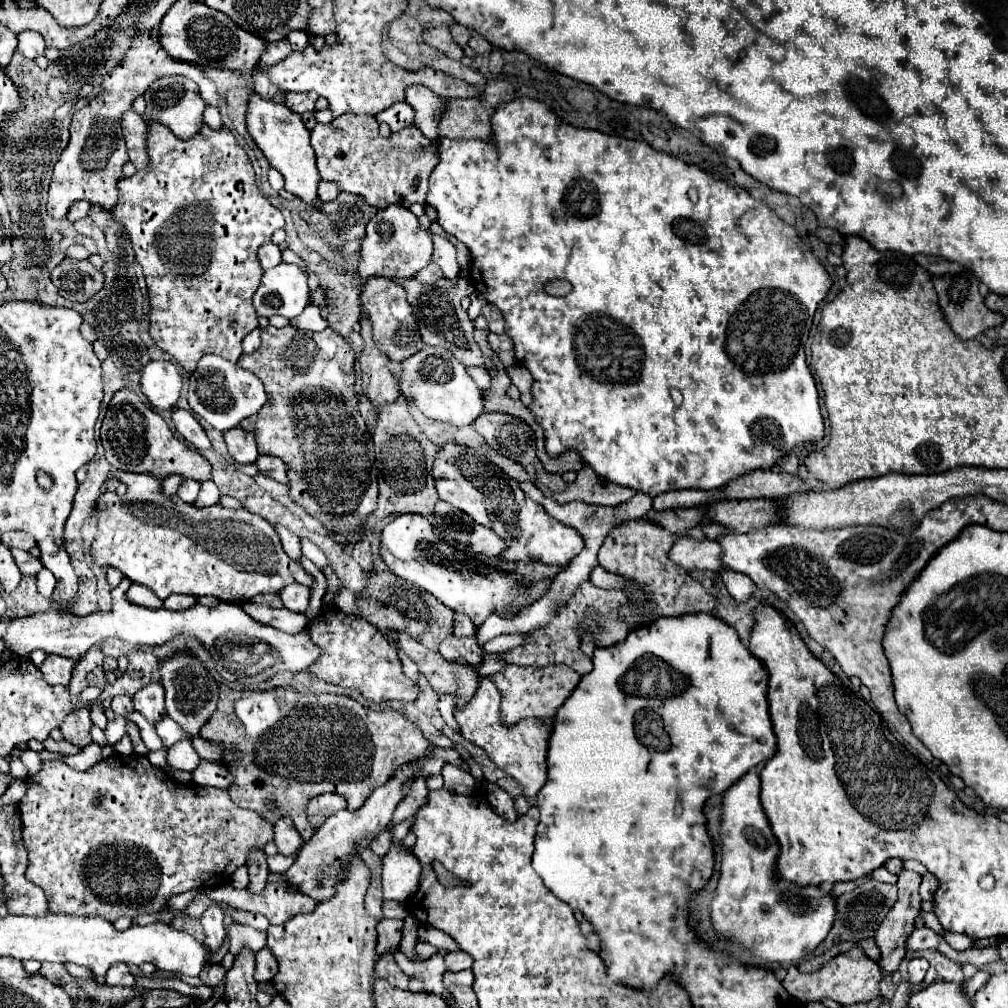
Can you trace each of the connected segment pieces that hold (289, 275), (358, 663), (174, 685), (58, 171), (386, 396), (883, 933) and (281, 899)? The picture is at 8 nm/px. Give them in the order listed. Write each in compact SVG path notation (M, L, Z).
M279 263L261 277L261 285L253 295L253 307L257 315L271 317L283 315L293 319L303 313L309 303L307 275L299 265Z
M323 609L323 613L311 623L309 635L325 651L325 655L321 655L321 659L313 667L309 667L309 673L333 685L357 689L363 693L365 699L375 703L389 699L417 699L419 689L413 685L411 679L403 675L397 647L389 639L385 639L369 621L347 617L339 609Z
M173 655L173 659L161 659L159 667L161 667L161 685L165 689L165 715L177 721L187 731L187 735L197 735L203 723L213 715L217 707L217 699L219 699L217 681L209 675L201 659L193 659L193 655Z
M147 33L135 37L131 49L127 51L127 57L103 79L101 95L95 97L93 101L89 101L89 105L85 105L83 109L79 109L73 115L69 145L61 153L59 161L55 163L53 179L49 185L47 209L53 217L57 217L57 219L65 217L69 213L71 205L81 199L89 201L91 205L99 205L103 209L111 209L117 203L115 183L121 179L121 167L129 159L127 149L125 149L125 139L121 135L119 119L127 109L131 109L133 99L137 95L141 95L155 79L165 77L165 75L175 75L175 73L193 79L199 85L201 97L205 99L205 103L209 103L213 107L219 105L217 87L211 79L205 79L201 69L197 69L195 65L171 59L161 49L157 39L153 39Z
M361 315L359 319L361 325L361 337L365 341L363 353L361 353L361 383L363 383L363 393L377 405L393 403L401 397L397 391L397 375L391 369L391 359L385 357L373 343L373 325L369 319Z
M901 871L899 873L899 881L897 881L897 887L899 887L899 899L897 903L891 907L889 915L881 921L877 933L875 933L875 945L879 947L881 951L881 959L877 961L877 965L881 967L881 971L885 975L893 973L895 969L899 969L899 963L903 961L905 957L905 939L909 937L909 933L913 931L913 923L915 919L919 917L919 911L921 911L921 897L919 897L919 883L921 883L921 875L919 873L913 873L913 871Z
M275 873L269 875L269 881L267 881L267 885L265 885L265 889L263 889L261 895L249 895L247 888L238 890L230 885L221 885L215 887L215 889L207 889L205 893L207 893L207 897L209 897L211 901L217 901L217 903L227 901L227 903L234 908L265 915L271 925L281 925L281 923L285 923L287 919L291 919L293 915L297 915L297 913L311 913L311 911L319 905L315 899L311 899L311 897L307 897L307 895L301 895L299 891L295 891L293 887L289 887L289 885L283 881L283 877L281 877L281 875L275 875Z

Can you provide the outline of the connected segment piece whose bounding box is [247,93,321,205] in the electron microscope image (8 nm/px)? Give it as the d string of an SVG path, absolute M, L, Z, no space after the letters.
M251 93L247 111L247 129L273 169L277 169L285 179L285 189L305 201L307 205L317 205L317 185L321 181L315 167L315 153L309 145L309 131L301 121L301 115L289 111L283 103L273 103Z

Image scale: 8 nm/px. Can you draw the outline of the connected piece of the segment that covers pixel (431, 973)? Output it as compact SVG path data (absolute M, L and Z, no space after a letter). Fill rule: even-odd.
M395 951L393 957L405 975L423 979L425 991L431 991L435 995L445 995L445 989L443 989L443 983L441 983L443 973L447 971L445 969L445 961L443 961L443 955L437 953L437 955L429 957L425 963L413 963L401 951Z

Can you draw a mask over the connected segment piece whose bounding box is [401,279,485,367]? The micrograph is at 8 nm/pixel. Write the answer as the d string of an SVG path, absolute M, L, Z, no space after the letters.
M405 279L405 281L401 281L401 285L407 289L407 301L413 307L413 315L419 325L419 333L427 345L449 349L457 357L457 361L461 361L467 367L471 367L471 365L485 367L485 357L473 339L475 327L473 327L469 315L461 307L461 297L471 295L475 291L469 281L439 279L433 285L421 285L415 279Z

